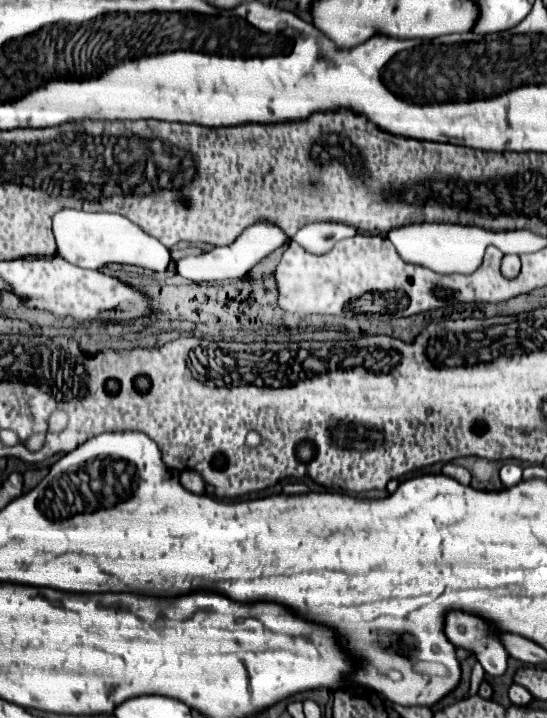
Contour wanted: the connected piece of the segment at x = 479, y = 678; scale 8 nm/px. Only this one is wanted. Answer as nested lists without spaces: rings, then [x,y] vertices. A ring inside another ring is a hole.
[[[477,662],[473,666],[471,672],[470,690],[468,691],[465,698],[469,698],[470,696],[473,696],[478,693],[479,686],[481,682],[484,680],[484,676],[485,672],[480,663]]]

